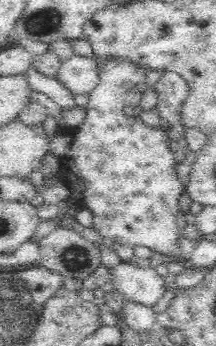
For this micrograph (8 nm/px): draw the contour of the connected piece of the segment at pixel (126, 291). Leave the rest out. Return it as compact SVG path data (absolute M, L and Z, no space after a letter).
M120 259L118 265L107 268L114 290L120 291L128 301L153 307L165 293L165 277L149 265L140 267L136 263Z

